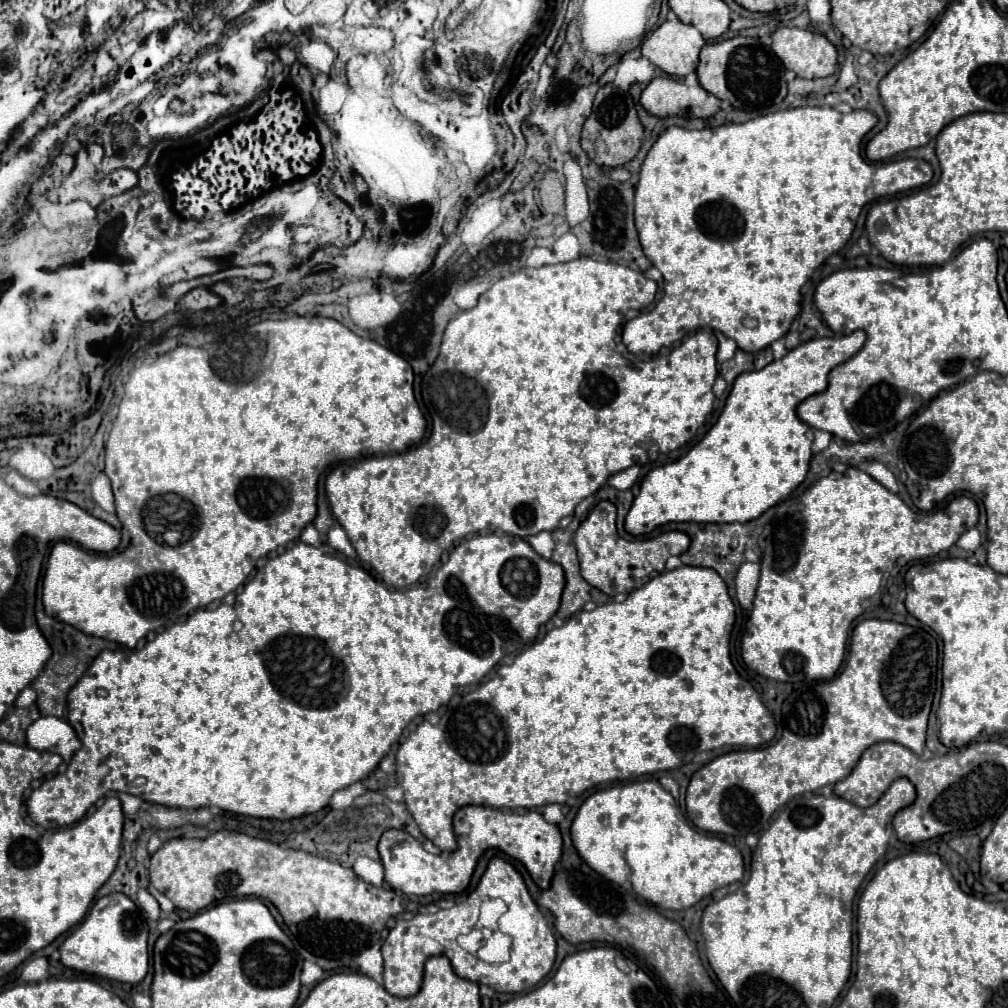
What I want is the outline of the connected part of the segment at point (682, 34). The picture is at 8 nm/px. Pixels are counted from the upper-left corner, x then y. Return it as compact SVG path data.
M666 20L662 26L658 26L654 32L650 32L642 42L642 56L646 56L652 64L656 64L660 70L672 74L672 76L688 76L698 66L698 56L702 46L706 44L704 36L696 26L682 24L680 20Z

